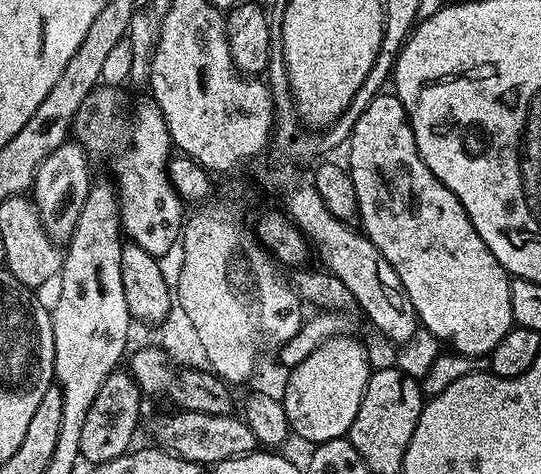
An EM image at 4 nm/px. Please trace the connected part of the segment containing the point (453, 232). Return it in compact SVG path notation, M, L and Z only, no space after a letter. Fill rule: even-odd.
M382 92L375 96L373 102L365 108L364 114L357 118L356 125L352 128L347 150L345 164L353 178L353 190L357 190L357 202L359 203L358 223L361 225L365 235L373 242L373 246L377 246L377 250L381 250L381 254L385 254L385 259L389 262L389 266L393 266L393 270L397 270L397 278L401 278L401 286L405 286L405 294L409 294L409 302L413 302L415 313L419 315L420 325L427 328L448 349L458 352L460 356L474 358L490 354L501 342L501 338L505 338L505 334L511 331L513 327L511 307L509 306L509 286L511 285L512 277L503 269L501 262L497 262L497 258L493 258L489 246L485 246L485 242L481 242L481 234L477 234L469 214L465 214L459 199L432 174L429 166L425 166L425 162L417 150L417 142L413 138L413 130L411 129L411 123L408 122L407 111L404 110L404 106L398 96L391 92Z

